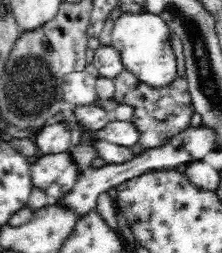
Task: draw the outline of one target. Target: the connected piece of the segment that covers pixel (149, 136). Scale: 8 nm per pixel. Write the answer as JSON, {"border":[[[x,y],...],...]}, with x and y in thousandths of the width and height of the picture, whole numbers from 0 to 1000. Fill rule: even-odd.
{"border":[[[788,130],[770,138],[775,186],[802,253],[802,289],[784,328],[766,344],[725,356],[689,356],[635,328],[572,277],[509,312],[518,344],[518,399],[527,411],[590,419],[599,439],[590,486],[622,518],[622,561],[644,589],[689,589],[725,581],[766,542],[802,530],[856,490],[860,458],[874,447],[865,387],[847,360],[847,320],[838,312],[838,221],[829,217],[829,174]]]}

